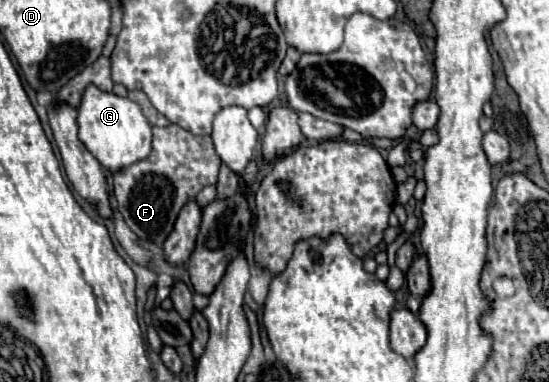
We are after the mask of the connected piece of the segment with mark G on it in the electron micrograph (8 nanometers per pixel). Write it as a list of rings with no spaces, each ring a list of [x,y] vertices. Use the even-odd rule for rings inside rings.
[[[89,86],[79,106],[79,140],[109,172],[119,172],[139,160],[145,160],[151,152],[151,124],[143,116],[137,102],[115,96],[113,92],[101,92],[97,86]]]

